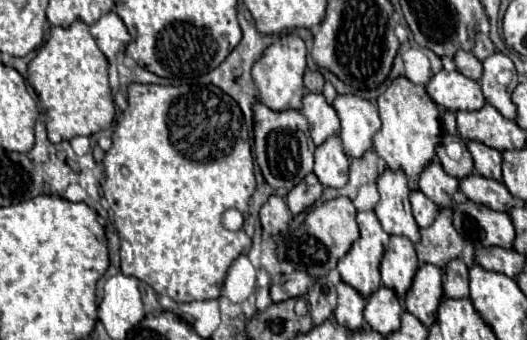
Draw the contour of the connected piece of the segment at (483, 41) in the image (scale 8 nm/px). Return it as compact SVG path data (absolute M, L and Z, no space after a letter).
M477 32L473 54L475 54L479 60L483 60L483 58L487 58L487 56L493 54L493 52L495 52L495 46L493 46L491 38L489 38L485 32Z

